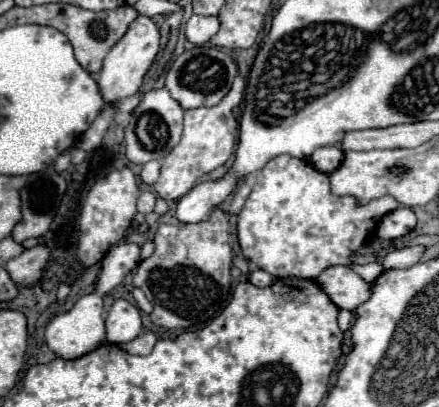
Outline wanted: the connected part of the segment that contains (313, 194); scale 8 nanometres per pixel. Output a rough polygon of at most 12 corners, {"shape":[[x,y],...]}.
{"shape":[[280,155],[238,213],[246,259],[278,279],[352,267],[398,201],[332,195]]}

